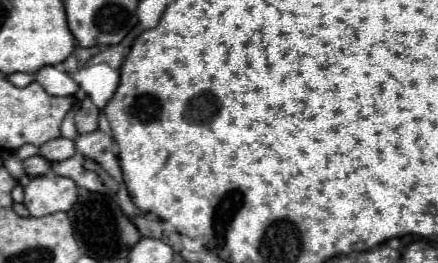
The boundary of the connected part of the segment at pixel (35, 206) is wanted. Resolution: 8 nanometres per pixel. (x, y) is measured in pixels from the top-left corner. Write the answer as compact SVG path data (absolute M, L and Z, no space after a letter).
M36 176L24 188L24 206L30 216L68 212L76 202L76 184L70 178Z

